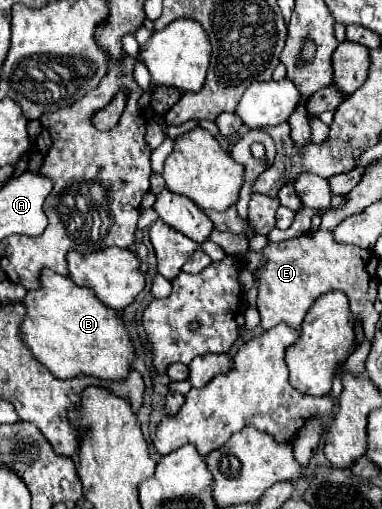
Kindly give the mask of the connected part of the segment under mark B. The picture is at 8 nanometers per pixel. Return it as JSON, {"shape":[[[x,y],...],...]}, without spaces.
{"shape":[[[48,268],[42,270],[38,282],[40,288],[28,290],[22,300],[26,316],[20,326],[20,336],[32,356],[54,378],[90,374],[104,380],[124,380],[128,376],[134,350],[130,346],[122,314],[106,308],[88,288],[76,286],[66,276]]]}

